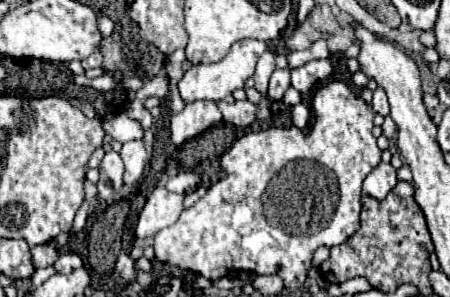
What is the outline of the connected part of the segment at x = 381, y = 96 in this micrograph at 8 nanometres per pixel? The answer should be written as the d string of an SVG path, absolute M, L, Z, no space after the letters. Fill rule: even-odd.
M377 87L377 89L375 89L371 105L373 105L373 109L375 109L379 115L383 115L383 117L387 117L387 115L389 115L389 103L387 103L387 95L385 95L385 91L383 91L381 87Z

